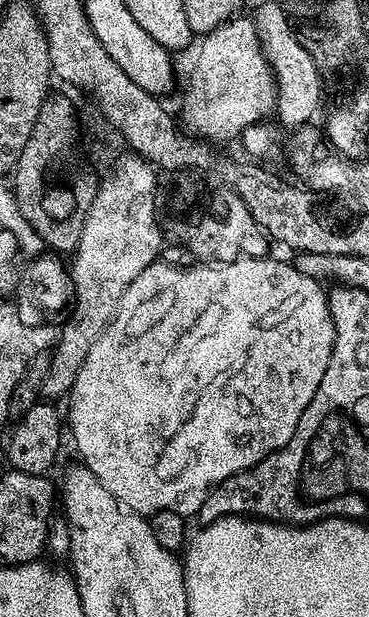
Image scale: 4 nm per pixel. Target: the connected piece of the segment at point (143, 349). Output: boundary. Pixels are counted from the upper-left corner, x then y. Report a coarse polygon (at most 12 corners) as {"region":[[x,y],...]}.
{"region":[[273,256],[162,259],[68,394],[119,505],[283,449],[334,346]]}

